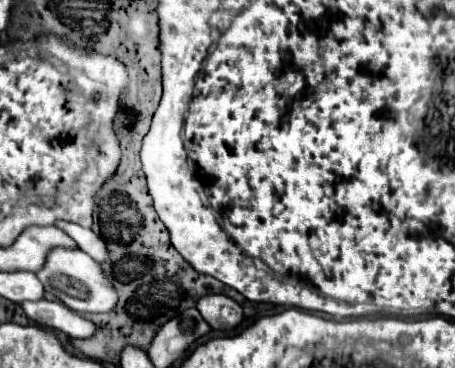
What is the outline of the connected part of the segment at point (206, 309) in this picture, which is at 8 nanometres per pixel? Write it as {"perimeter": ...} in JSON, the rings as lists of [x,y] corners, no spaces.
{"perimeter":[[[212,294],[198,300],[198,310],[214,330],[230,332],[244,320],[242,306],[224,294]]]}

